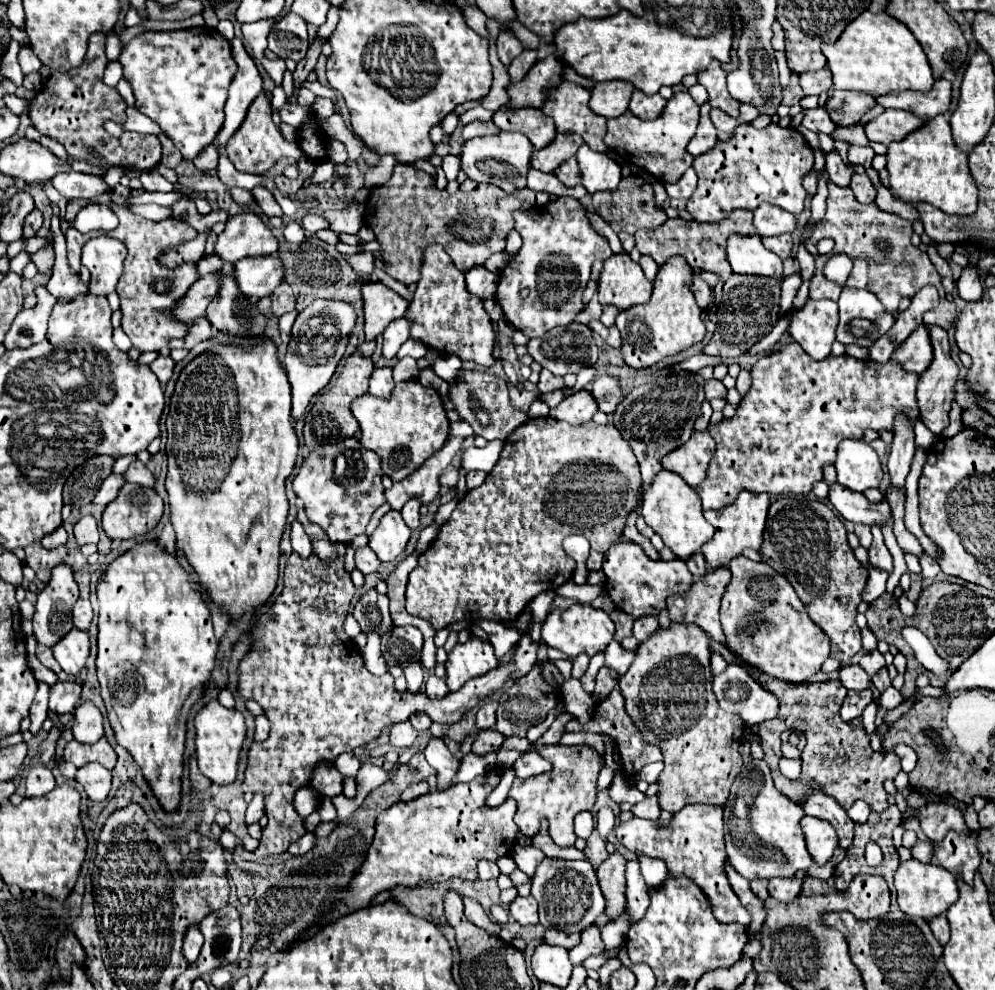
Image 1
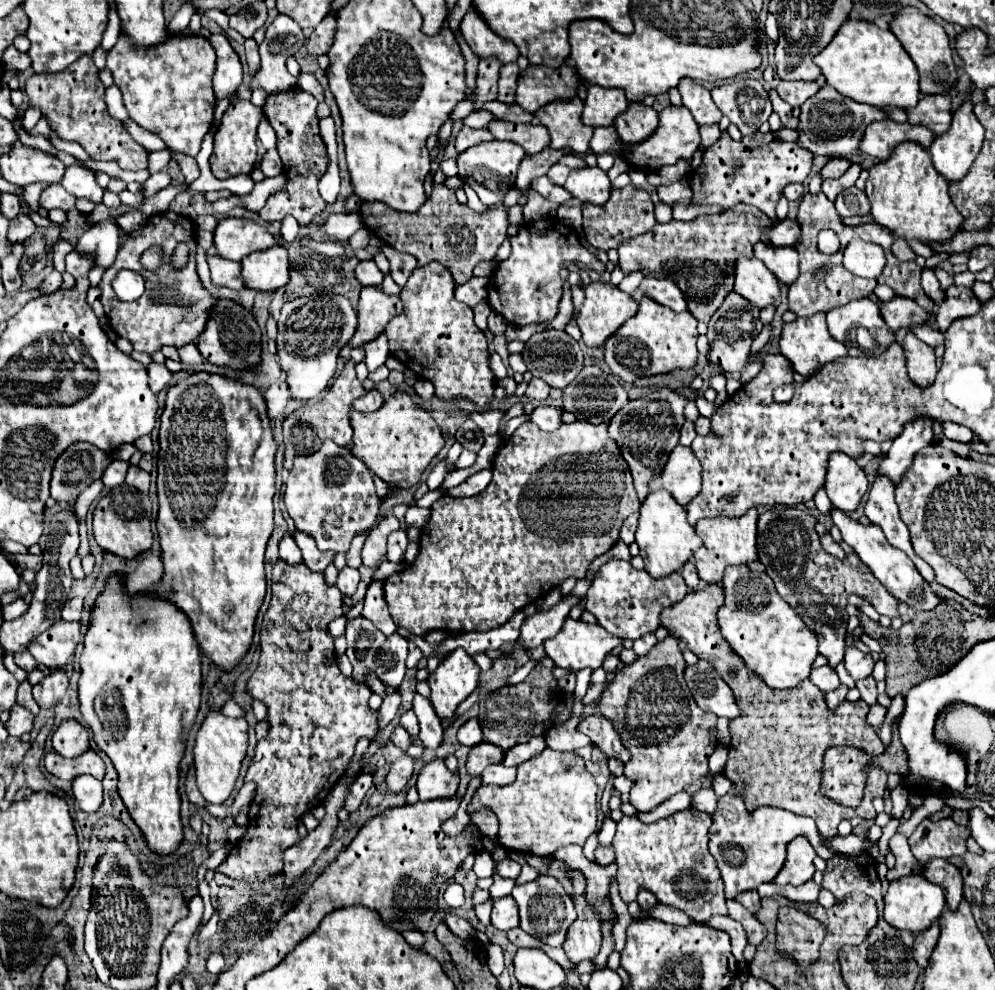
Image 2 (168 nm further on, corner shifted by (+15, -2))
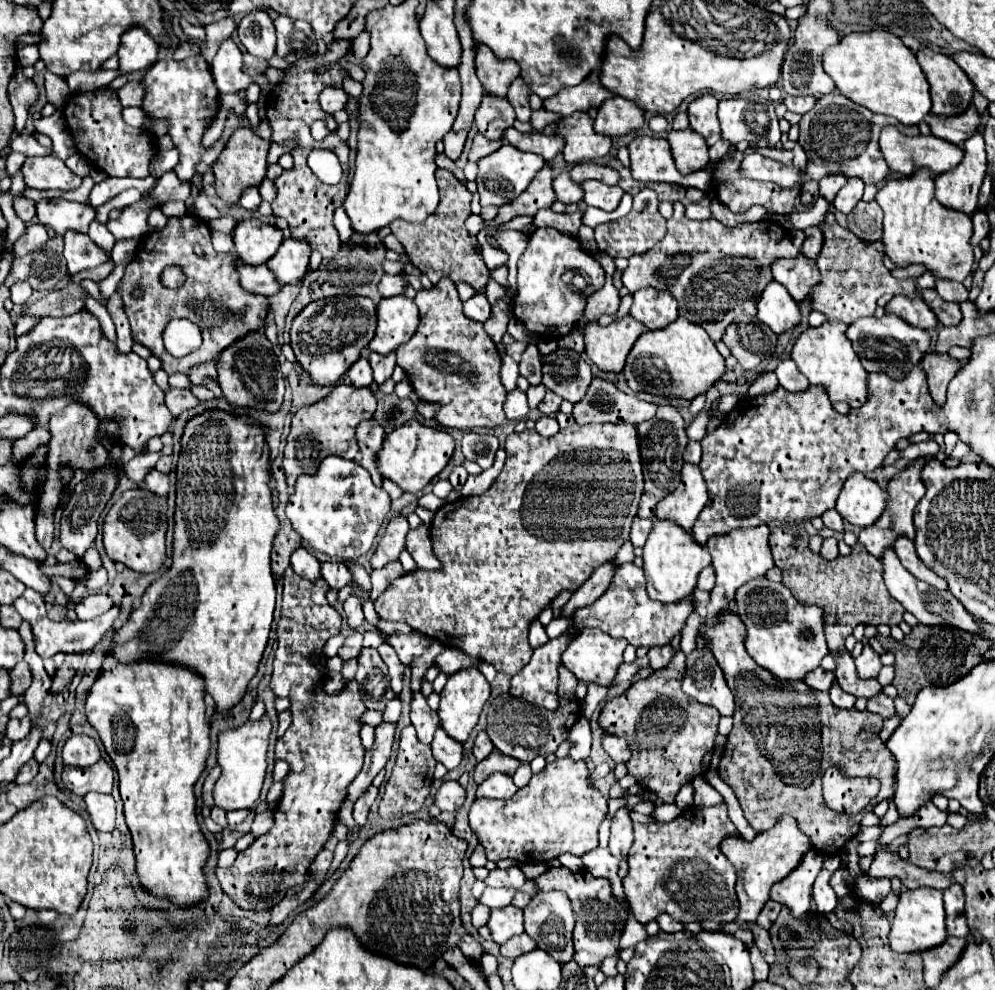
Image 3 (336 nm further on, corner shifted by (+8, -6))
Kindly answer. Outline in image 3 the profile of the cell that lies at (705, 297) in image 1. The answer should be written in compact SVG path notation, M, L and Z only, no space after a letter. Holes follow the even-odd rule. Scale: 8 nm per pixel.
M641 288L633 294L631 316L643 322L647 328L663 328L677 316L677 300L669 292L657 292L657 288Z

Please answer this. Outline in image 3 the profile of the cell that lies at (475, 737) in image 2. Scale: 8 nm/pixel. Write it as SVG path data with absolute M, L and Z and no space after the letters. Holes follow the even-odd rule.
M481 730L479 734L477 734L477 738L475 738L475 742L473 742L473 756L477 758L477 762L481 762L483 758L487 758L491 752L493 752L493 744L491 744L491 740L489 740L489 736L487 736L487 732L485 730Z

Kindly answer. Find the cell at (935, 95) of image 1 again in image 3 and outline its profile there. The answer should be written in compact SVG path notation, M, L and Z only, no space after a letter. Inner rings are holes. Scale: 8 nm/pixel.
M971 104L967 112L961 112L959 116L935 116L929 112L925 122L929 124L931 134L937 138L943 138L951 144L963 144L963 140L967 140L979 128L979 114Z

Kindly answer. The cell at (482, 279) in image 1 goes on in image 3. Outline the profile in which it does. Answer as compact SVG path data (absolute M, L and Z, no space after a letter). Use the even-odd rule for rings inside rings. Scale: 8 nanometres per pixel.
M475 294L469 300L465 300L463 310L465 310L467 318L479 320L479 322L485 322L489 318L489 314L491 314L491 306L489 306L485 294Z

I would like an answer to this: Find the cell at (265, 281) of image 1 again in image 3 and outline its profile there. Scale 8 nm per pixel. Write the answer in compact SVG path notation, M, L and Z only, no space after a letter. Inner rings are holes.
M287 238L279 246L279 252L267 260L267 268L275 274L279 284L299 282L309 270L309 244L303 240Z

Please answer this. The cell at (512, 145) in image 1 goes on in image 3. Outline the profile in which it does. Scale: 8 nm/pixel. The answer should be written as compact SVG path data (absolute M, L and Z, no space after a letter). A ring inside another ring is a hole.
M503 144L497 152L493 152L491 156L485 156L483 160L477 162L479 166L479 174L477 174L477 192L481 196L481 206L503 206L511 200L515 200L531 182L531 178L535 176L535 172L539 168L543 168L545 160L541 156L529 154L529 152L521 152L511 144Z

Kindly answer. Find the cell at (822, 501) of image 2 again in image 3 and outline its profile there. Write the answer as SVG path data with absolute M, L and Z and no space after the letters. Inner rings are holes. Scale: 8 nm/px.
M835 508L831 512L825 512L821 518L823 518L823 522L825 522L827 528L831 528L835 532L841 532L843 530L843 518L839 516L839 512Z

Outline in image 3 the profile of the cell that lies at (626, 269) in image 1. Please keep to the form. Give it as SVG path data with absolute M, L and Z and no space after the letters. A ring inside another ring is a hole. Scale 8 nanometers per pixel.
M631 316L619 318L607 326L601 326L597 320L593 320L583 328L585 354L597 364L599 370L621 372L625 358L641 332L643 324Z

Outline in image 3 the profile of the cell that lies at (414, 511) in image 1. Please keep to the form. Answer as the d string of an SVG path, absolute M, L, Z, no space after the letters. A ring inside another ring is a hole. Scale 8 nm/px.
M399 560L387 564L383 570L371 570L371 582L373 582L373 588L371 588L371 598L375 600L395 578L403 576L403 566Z

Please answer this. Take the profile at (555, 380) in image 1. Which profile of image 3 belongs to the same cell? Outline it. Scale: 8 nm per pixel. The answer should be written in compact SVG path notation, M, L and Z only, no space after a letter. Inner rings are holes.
M547 390L547 394L545 394L545 398L541 400L541 404L539 404L539 410L543 412L543 414L547 414L547 416L553 416L555 412L559 412L559 406L561 406L561 398L555 394L555 392L551 392L551 390Z

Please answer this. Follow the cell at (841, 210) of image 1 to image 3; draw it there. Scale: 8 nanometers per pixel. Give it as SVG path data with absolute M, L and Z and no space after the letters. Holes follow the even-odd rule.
M831 212L827 214L825 222L819 228L825 236L825 242L819 258L815 260L821 272L821 280L811 290L809 296L811 310L825 314L827 320L839 320L851 324L861 316L873 316L877 308L877 300L883 294L893 294L893 296L903 294L911 298L921 298L921 290L917 290L917 278L899 280L891 274L891 270L885 268L883 242L863 242L855 238L855 234L851 234L847 228L835 222Z

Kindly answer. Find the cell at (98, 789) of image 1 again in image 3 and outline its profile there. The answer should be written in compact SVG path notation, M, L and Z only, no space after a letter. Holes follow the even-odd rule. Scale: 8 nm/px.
M89 792L85 796L85 804L97 830L111 832L115 828L115 800L111 794Z

